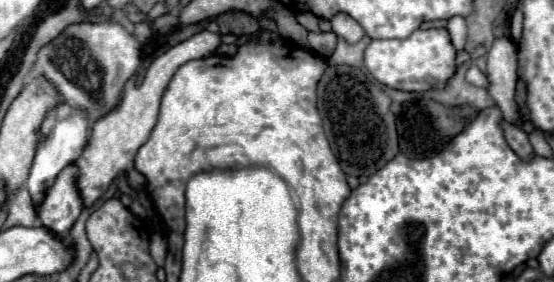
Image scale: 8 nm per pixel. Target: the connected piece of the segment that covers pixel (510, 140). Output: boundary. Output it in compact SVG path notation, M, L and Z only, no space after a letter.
M506 119L500 121L500 127L502 127L502 131L504 131L506 143L516 151L518 157L522 157L522 159L534 157L534 151L532 151L532 145L530 145L530 141L528 141L528 135L526 135L520 127L516 127L514 123L510 123L510 121L506 121Z

